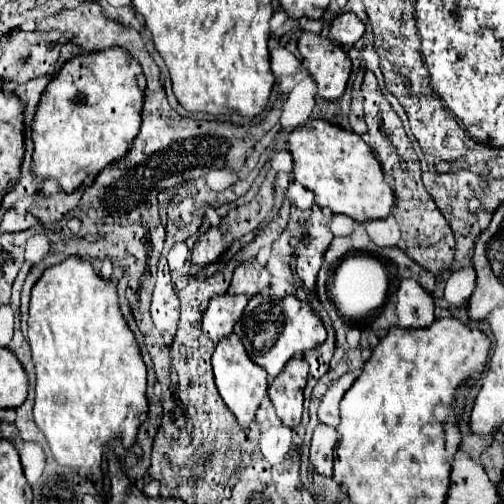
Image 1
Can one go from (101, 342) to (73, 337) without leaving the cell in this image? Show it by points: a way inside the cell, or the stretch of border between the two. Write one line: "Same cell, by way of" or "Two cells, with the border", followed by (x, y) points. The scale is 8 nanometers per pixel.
Same cell, by way of (95, 339)

